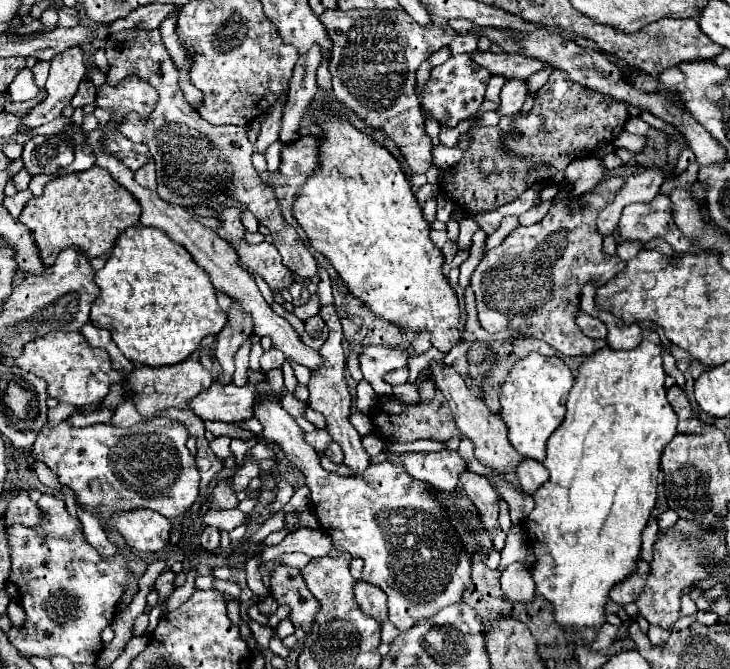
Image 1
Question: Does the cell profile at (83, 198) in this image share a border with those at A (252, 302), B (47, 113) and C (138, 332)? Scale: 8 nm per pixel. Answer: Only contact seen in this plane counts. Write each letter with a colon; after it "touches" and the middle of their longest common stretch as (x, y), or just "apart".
A: touches (125, 188)
B: apart
C: touches (118, 236)

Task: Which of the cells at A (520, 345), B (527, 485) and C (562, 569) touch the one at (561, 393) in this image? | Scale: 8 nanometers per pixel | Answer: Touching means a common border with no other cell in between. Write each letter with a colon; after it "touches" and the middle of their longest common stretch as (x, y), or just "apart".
A: touches (537, 352)
B: touches (533, 459)
C: touches (562, 420)

